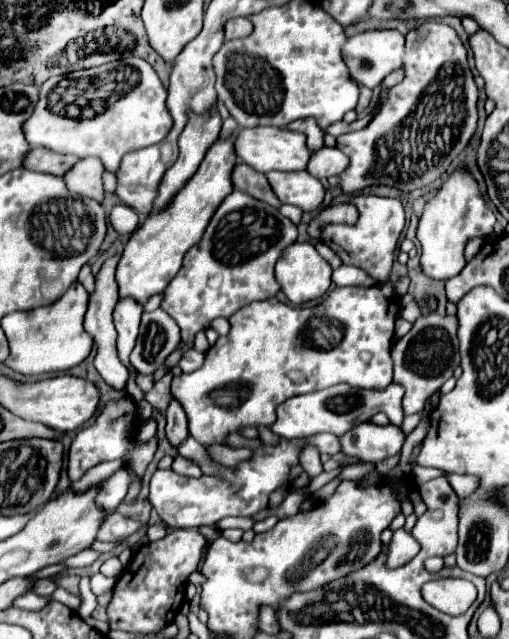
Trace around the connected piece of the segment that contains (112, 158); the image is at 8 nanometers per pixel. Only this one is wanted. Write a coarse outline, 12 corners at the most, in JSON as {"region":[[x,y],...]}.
{"region":[[138,58],[140,82],[90,120],[50,112],[24,122],[30,146],[100,158],[116,172],[126,152],[172,128],[166,88]]}

